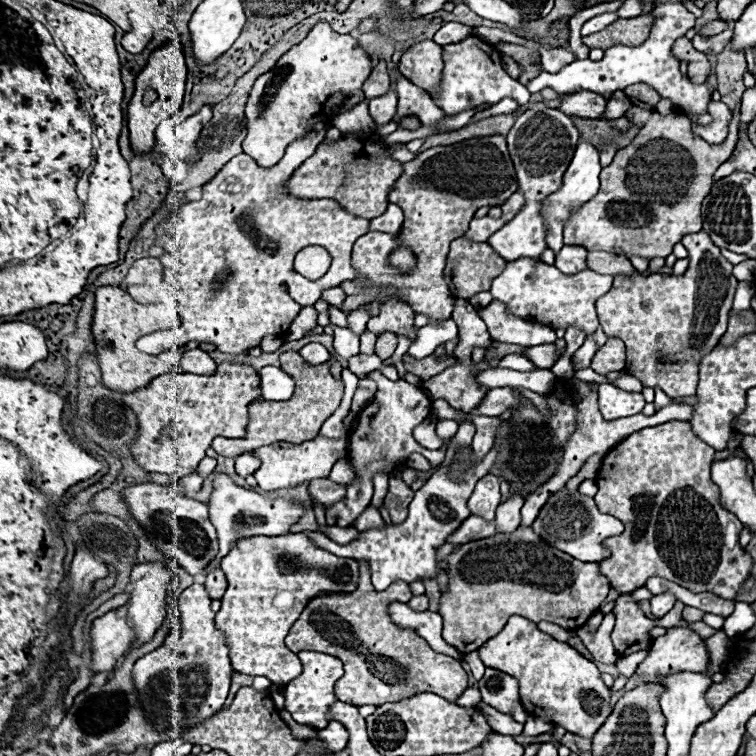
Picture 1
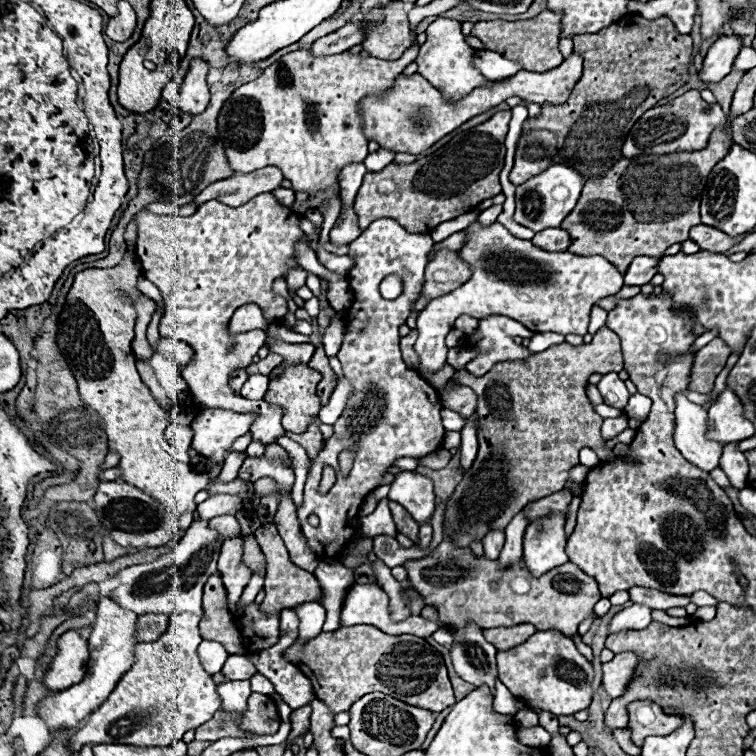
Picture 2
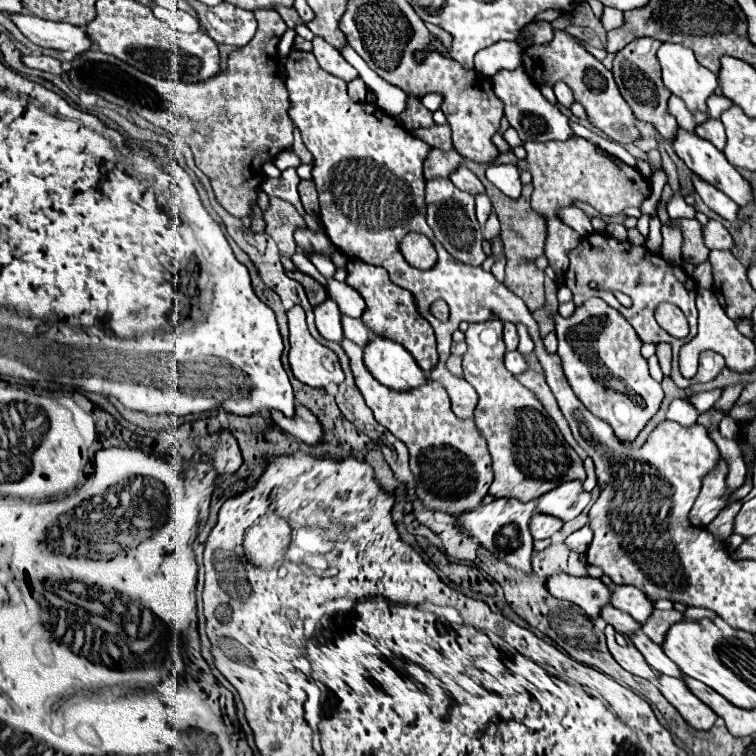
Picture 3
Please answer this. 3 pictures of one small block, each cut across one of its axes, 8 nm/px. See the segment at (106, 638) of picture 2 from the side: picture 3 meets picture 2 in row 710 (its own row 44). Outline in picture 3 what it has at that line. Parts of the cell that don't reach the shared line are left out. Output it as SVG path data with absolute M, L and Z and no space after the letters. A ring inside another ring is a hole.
M26 12L10 14L10 20L36 46L66 50L66 52L72 52L74 56L82 54L82 50L96 48L96 46L92 46L92 42L88 42L86 32L78 26L72 26L72 24L42 20L38 16L32 16Z

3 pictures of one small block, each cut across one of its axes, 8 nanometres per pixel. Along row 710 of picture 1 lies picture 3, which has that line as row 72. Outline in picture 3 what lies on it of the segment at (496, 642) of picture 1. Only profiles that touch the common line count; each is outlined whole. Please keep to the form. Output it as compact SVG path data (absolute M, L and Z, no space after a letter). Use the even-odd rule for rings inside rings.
M556 30L554 40L548 46L530 46L522 54L522 62L526 66L528 76L536 84L550 82L550 80L562 80L564 84L568 84L574 92L574 100L584 106L588 120L596 128L600 128L608 138L616 140L618 144L636 142L640 138L640 132L634 124L636 122L634 112L620 96L620 90L612 78L612 72L606 70L600 60L596 60L592 54L588 54L582 48L582 44L576 38L572 38L570 34Z

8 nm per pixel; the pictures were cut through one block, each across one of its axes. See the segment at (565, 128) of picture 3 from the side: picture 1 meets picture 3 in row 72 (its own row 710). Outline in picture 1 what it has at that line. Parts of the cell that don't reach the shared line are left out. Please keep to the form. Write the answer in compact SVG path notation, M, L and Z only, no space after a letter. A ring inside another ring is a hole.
M486 668L484 678L478 682L478 688L482 692L482 700L488 706L492 706L498 712L510 714L520 724L526 722L528 712L524 710L524 706L520 702L516 678L504 674L500 670L494 670L494 668Z

